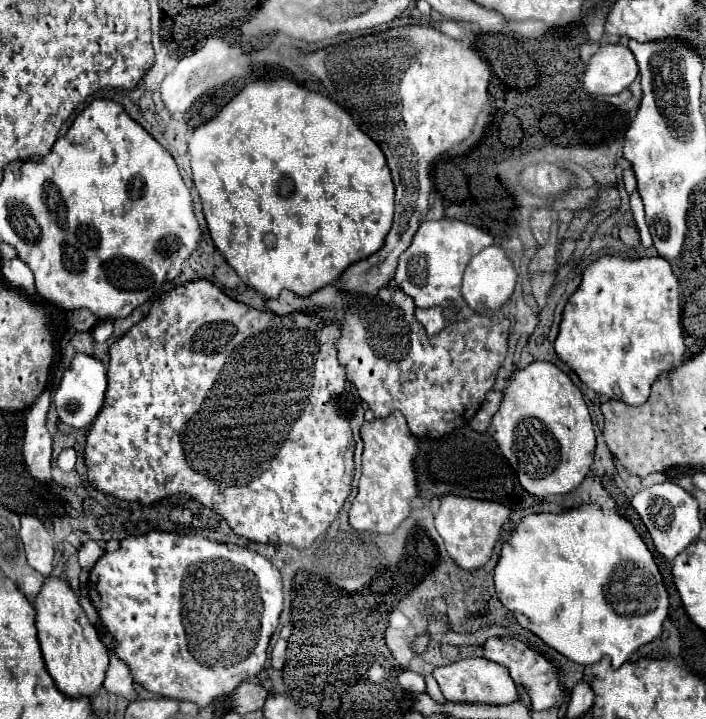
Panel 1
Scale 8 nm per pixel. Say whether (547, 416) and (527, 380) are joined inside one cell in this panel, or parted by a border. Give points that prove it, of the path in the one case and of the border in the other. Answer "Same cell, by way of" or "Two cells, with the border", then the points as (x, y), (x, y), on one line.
Same cell, by way of (533, 401)

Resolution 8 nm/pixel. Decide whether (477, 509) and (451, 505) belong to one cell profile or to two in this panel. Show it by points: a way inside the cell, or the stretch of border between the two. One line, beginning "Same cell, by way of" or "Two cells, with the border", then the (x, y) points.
Same cell, by way of (479, 506)

